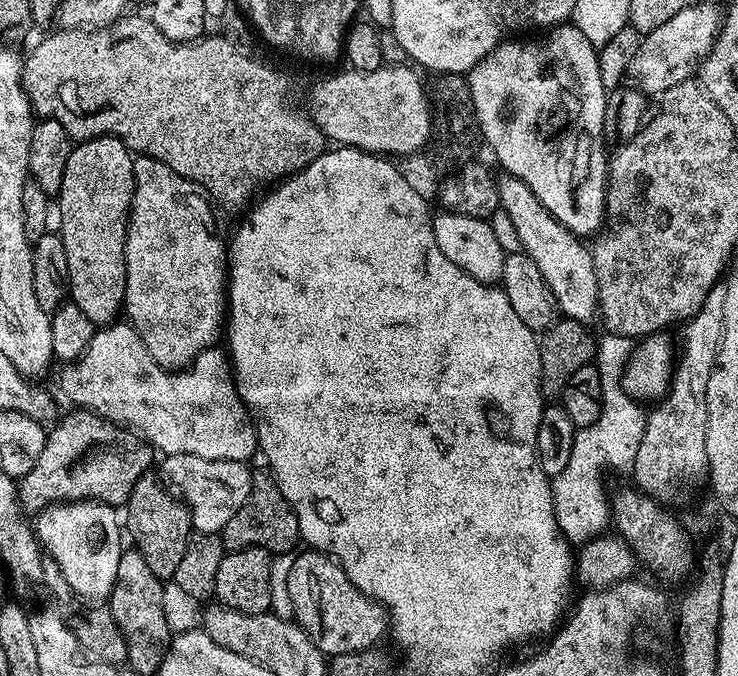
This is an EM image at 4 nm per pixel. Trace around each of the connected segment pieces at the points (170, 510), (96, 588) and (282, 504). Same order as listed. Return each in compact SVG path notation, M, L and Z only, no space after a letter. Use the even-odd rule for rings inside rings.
M146 474L138 478L138 482L134 482L126 511L126 532L127 535L128 532L132 535L131 543L140 551L142 558L146 558L146 566L154 570L161 582L171 581L176 575L178 565L182 563L182 554L186 554L186 546L194 532L188 507L179 495L170 491L169 485L159 475Z
M73 500L43 508L34 520L41 549L58 566L73 593L77 597L85 596L88 602L107 601L118 578L122 524L116 521L116 512L113 505L103 504L101 500Z
M258 471L252 477L252 494L250 499L226 522L222 533L225 552L237 552L243 548L264 548L267 552L279 554L292 552L295 544L301 543L300 527L294 510L284 501L272 473Z

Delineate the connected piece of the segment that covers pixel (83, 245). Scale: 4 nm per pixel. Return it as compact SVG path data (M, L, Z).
M96 136L92 140L81 140L73 147L62 174L58 193L58 235L66 246L70 300L97 326L113 323L124 307L124 251L128 212L132 208L132 192L136 188L133 163L133 153L118 138Z

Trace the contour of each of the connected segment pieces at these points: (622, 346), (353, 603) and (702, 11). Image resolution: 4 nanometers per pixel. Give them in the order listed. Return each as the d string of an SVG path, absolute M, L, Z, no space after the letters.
M609 335L608 341L597 343L594 363L602 378L602 414L598 422L577 428L574 450L562 474L551 477L554 514L560 533L573 545L583 546L601 537L610 528L610 492L604 489L604 471L627 473L642 442L646 412L641 401L635 400L622 383L624 367L632 357L633 337Z
M304 550L301 556L297 555L293 559L288 575L288 585L290 586L290 602L296 623L316 643L318 650L324 653L325 657L331 658L338 654L366 650L379 645L383 636L385 639L390 625L384 605L372 600L366 594L362 594L358 590L358 586L354 586L354 582L350 582L350 578L346 578L346 574L331 556L326 556L315 550Z
M699 2L688 9L678 11L674 18L658 26L653 32L641 39L638 54L634 54L631 75L636 76L635 83L645 94L663 94L683 80L691 80L697 75L701 60L714 46L716 35L722 23L721 9L712 4Z

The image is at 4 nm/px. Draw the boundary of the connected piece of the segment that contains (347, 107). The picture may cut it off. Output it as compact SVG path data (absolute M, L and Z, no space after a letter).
M384 64L378 70L345 70L337 76L326 77L312 88L312 120L336 146L361 148L363 152L385 158L408 156L418 151L427 142L428 135L429 140L433 135L434 104L424 93L421 73L415 67L408 67L412 66Z

